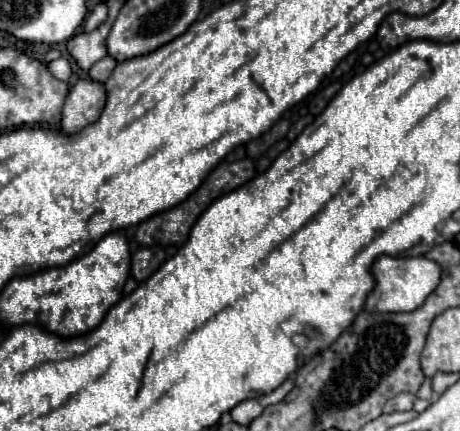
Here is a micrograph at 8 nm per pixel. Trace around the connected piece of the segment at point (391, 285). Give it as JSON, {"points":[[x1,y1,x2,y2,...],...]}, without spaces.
{"points":[[380,256,370,268,376,286,368,294,364,310,366,312,412,312,416,306,424,302,424,298,438,286,440,282,440,266,436,262,414,256,414,258,392,258,392,256]]}

